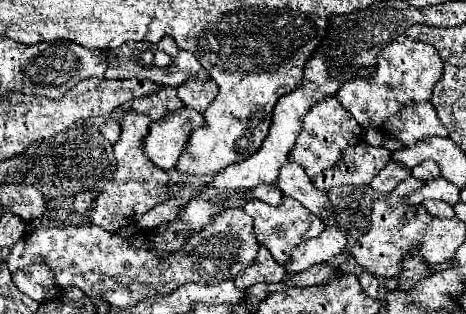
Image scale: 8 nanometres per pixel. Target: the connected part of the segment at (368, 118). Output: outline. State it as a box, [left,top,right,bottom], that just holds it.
[339,38,443,130]

